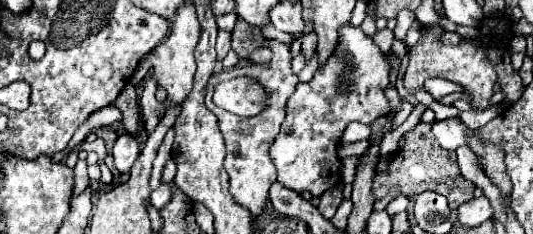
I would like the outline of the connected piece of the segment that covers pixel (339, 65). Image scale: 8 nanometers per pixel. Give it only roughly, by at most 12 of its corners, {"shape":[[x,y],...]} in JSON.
{"shape":[[363,30],[285,104],[277,182],[313,196],[341,182],[351,122],[389,110],[389,62]]}

